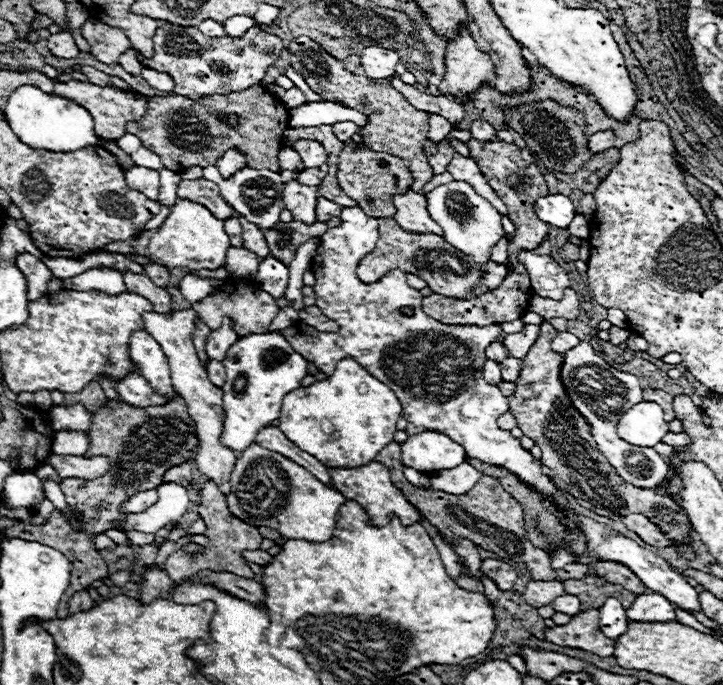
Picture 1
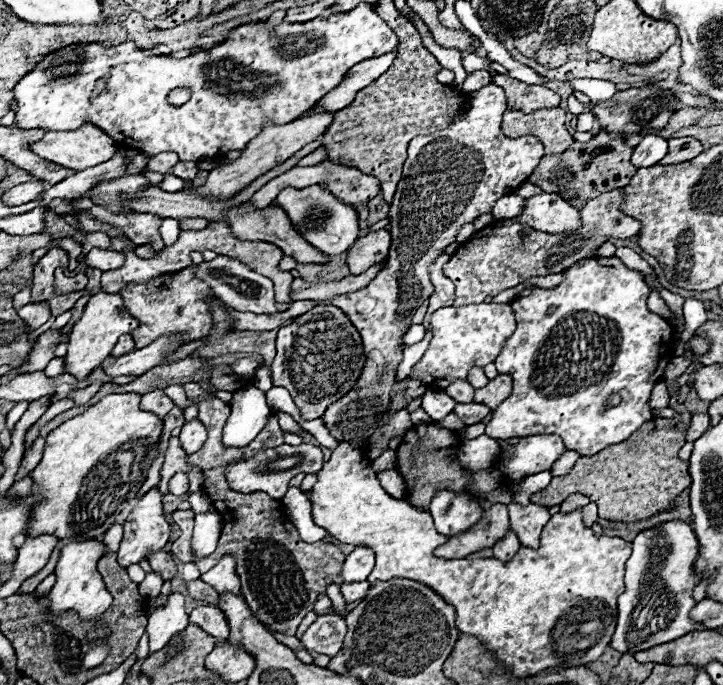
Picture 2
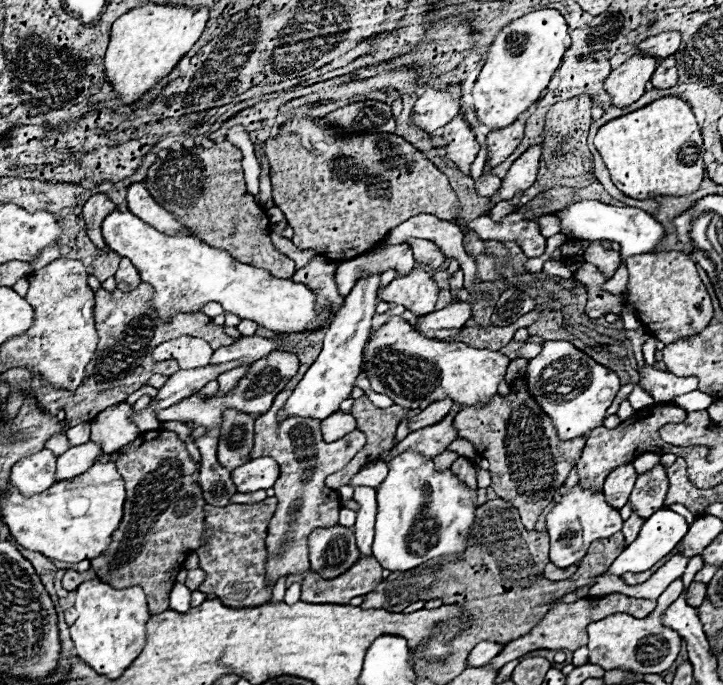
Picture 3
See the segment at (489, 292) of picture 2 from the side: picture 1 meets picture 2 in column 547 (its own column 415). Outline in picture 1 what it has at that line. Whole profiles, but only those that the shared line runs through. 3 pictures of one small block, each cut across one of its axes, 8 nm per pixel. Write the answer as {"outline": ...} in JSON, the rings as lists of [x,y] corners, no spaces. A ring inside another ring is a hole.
{"outline":[[[380,218],[378,230],[380,230],[380,240],[378,240],[376,248],[362,259],[357,268],[358,278],[362,282],[376,282],[386,272],[398,268],[408,274],[420,276],[422,280],[428,282],[428,286],[434,292],[438,292],[442,296],[450,296],[456,300],[472,300],[476,296],[482,296],[482,294],[498,288],[508,274],[504,264],[496,264],[492,260],[486,264],[486,274],[480,274],[478,264],[468,254],[462,254],[458,248],[452,248],[446,240],[442,240],[442,236],[434,238],[436,234],[432,234],[432,232],[428,232],[428,234],[406,232],[396,224],[394,218]]]}

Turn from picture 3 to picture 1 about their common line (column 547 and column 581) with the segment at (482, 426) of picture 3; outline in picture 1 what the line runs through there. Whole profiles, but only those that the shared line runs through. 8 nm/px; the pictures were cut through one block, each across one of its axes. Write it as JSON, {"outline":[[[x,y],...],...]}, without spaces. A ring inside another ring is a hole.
{"outline":[[[544,322],[540,326],[536,344],[522,360],[520,378],[516,380],[516,392],[508,398],[510,412],[514,414],[518,428],[542,450],[542,464],[544,468],[548,468],[546,474],[552,476],[560,484],[560,488],[564,488],[582,508],[606,518],[612,518],[616,514],[644,514],[666,534],[666,538],[674,540],[672,546],[690,546],[692,524],[686,512],[670,496],[662,496],[654,490],[636,488],[624,482],[608,464],[604,454],[596,448],[586,418],[580,416],[580,412],[574,408],[560,380],[564,358],[550,348],[550,342],[556,334],[558,330],[552,324]]]}

